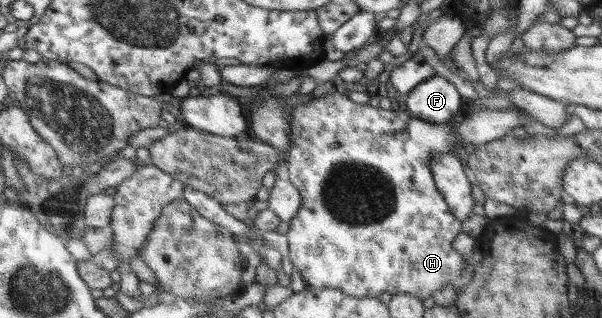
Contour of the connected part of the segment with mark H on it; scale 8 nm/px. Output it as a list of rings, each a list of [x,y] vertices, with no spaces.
[[[333,92],[327,93],[324,97],[314,98],[307,103],[297,104],[292,111],[290,120],[291,142],[289,143],[289,156],[287,163],[287,179],[301,194],[301,207],[294,213],[290,219],[289,230],[287,231],[289,259],[294,266],[294,271],[303,275],[307,285],[313,288],[325,289],[334,287],[344,291],[351,297],[375,296],[387,293],[392,294],[411,294],[420,300],[430,297],[435,291],[441,289],[448,283],[456,284],[461,280],[461,274],[464,270],[464,261],[473,258],[465,257],[457,253],[452,248],[452,243],[456,235],[461,232],[461,221],[453,215],[453,212],[443,197],[438,194],[433,174],[431,174],[431,155],[433,153],[451,153],[455,149],[463,148],[464,145],[481,146],[502,139],[505,135],[511,134],[513,128],[522,126],[529,115],[516,108],[507,108],[504,110],[488,110],[481,108],[469,116],[463,116],[461,122],[455,120],[453,127],[445,124],[431,124],[421,119],[415,118],[410,112],[387,110],[381,107],[373,107],[370,104],[355,103],[345,93]]]

